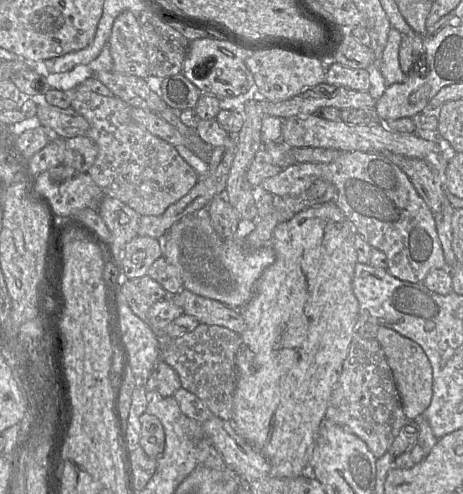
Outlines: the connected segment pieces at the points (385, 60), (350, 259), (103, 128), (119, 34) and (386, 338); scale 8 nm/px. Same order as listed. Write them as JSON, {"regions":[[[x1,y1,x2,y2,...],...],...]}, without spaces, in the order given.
{"regions":[[[391,28,381,59,374,60,366,68,371,83,368,92,376,101,383,95,386,87,395,83,403,83,407,78,399,64,399,47,402,37,402,33]],[[333,202,304,209,290,220,278,224,269,243,275,251,275,261,263,271,256,281,251,299,238,309,244,320,244,329,239,334,239,346,235,355,237,382,233,397,231,422,238,434,266,458,270,464,272,474,276,477,298,477,310,465,310,458,319,428,325,419,331,392,340,377,343,362,348,355,352,337,356,331,359,320,359,303,352,287,355,266,358,263,354,244,356,234,358,233,352,222]],[[76,88,66,92,70,92,70,107,89,123,86,136,95,142,98,154,87,173,106,196,121,200,141,216,154,216,163,214,196,184,198,175,179,155,175,146,154,136,136,123,131,117,132,107,129,104,114,95,103,96]],[[123,11,116,17,107,44,113,59,113,71,143,79,149,76,141,27,131,11]],[[379,326,376,339,392,370,406,417,420,418,429,407,433,396,433,371,427,355,415,341,388,327]]]}

